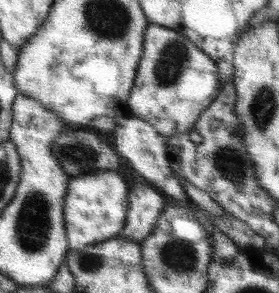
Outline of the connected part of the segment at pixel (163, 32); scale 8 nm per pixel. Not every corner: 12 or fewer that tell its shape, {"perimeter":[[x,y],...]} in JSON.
{"perimeter":[[148,25],[127,99],[169,142],[215,101],[218,63]]}

